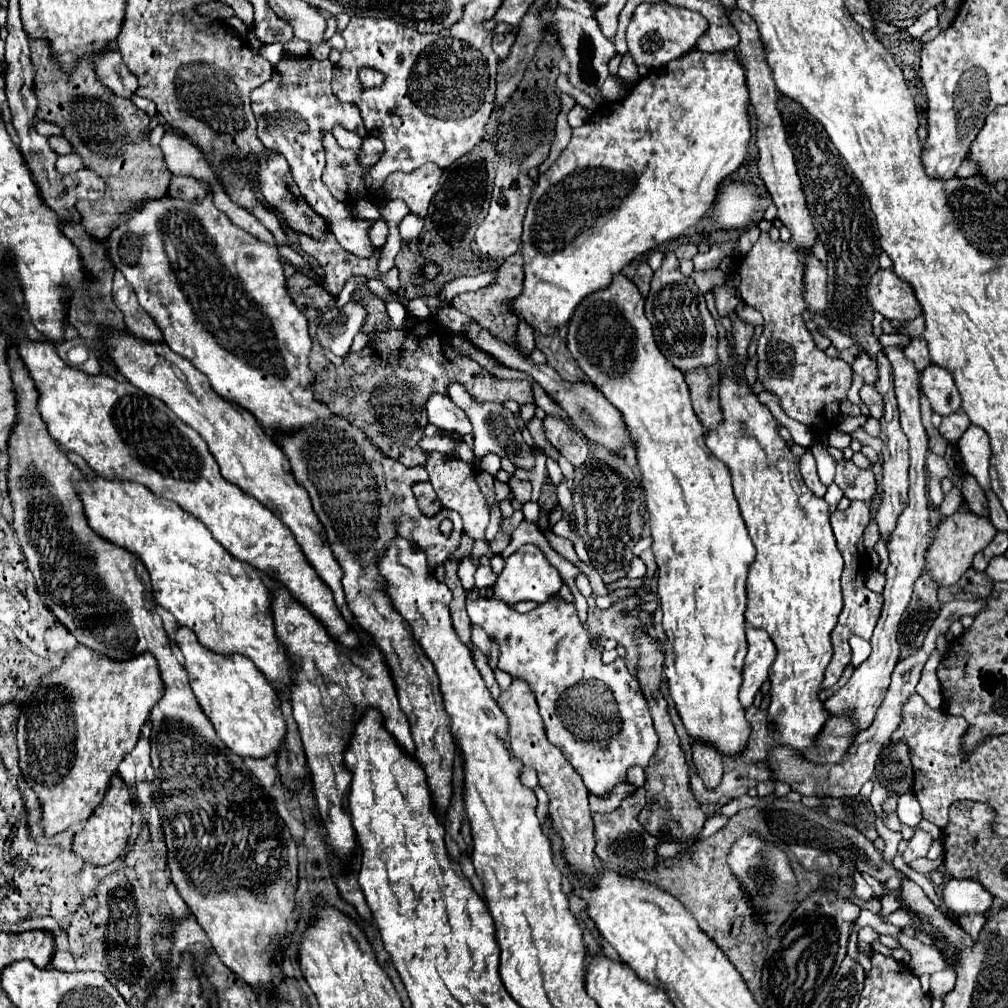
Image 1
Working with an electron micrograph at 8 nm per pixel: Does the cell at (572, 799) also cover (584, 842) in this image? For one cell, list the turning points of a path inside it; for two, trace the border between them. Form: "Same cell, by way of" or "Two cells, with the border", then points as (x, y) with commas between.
Same cell, by way of (585, 818)

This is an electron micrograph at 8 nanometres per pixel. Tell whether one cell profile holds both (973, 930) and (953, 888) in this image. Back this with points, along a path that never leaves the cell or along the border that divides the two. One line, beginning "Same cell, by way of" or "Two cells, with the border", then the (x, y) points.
Two cells, with the border (955, 918), (972, 913), (986, 914)

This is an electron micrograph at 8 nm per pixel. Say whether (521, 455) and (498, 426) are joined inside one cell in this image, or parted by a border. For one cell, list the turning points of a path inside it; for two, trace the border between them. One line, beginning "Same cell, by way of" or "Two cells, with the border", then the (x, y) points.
Same cell, by way of (506, 441)

